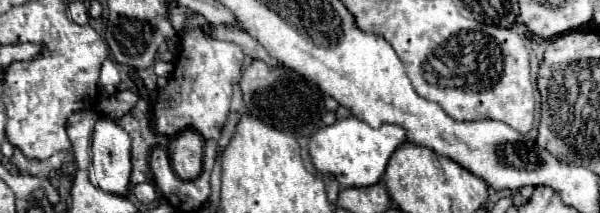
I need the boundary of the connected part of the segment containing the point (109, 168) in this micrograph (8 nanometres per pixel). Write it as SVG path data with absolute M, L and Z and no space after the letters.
M101 116L95 122L95 130L91 137L91 152L90 182L105 192L125 194L129 188L129 176L131 176L131 138L129 138L129 134L113 118Z

